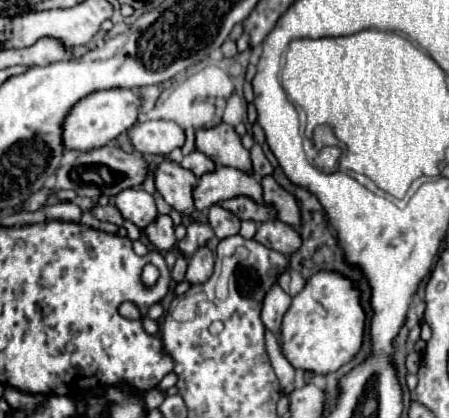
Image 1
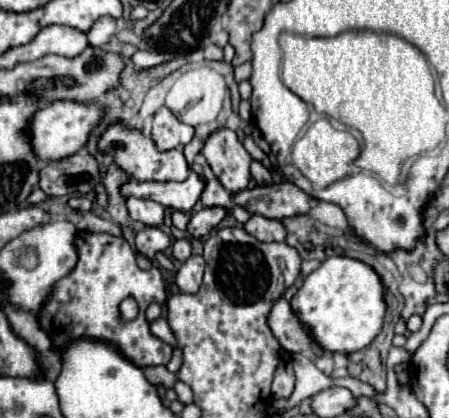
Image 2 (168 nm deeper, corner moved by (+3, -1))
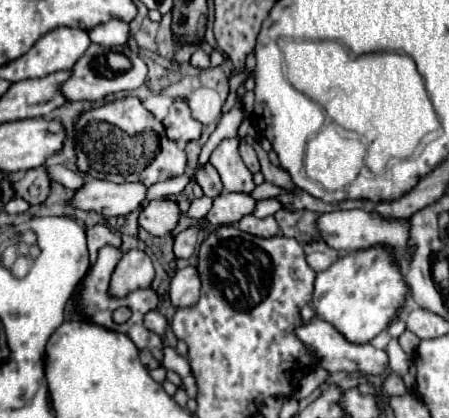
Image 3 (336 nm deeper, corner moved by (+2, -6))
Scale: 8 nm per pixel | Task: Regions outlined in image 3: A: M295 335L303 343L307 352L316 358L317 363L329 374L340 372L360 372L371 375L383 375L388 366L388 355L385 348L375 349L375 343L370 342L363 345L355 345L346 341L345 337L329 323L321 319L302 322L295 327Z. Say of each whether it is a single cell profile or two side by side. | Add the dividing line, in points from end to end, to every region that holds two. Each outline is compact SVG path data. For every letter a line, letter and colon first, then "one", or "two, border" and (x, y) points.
A: one

